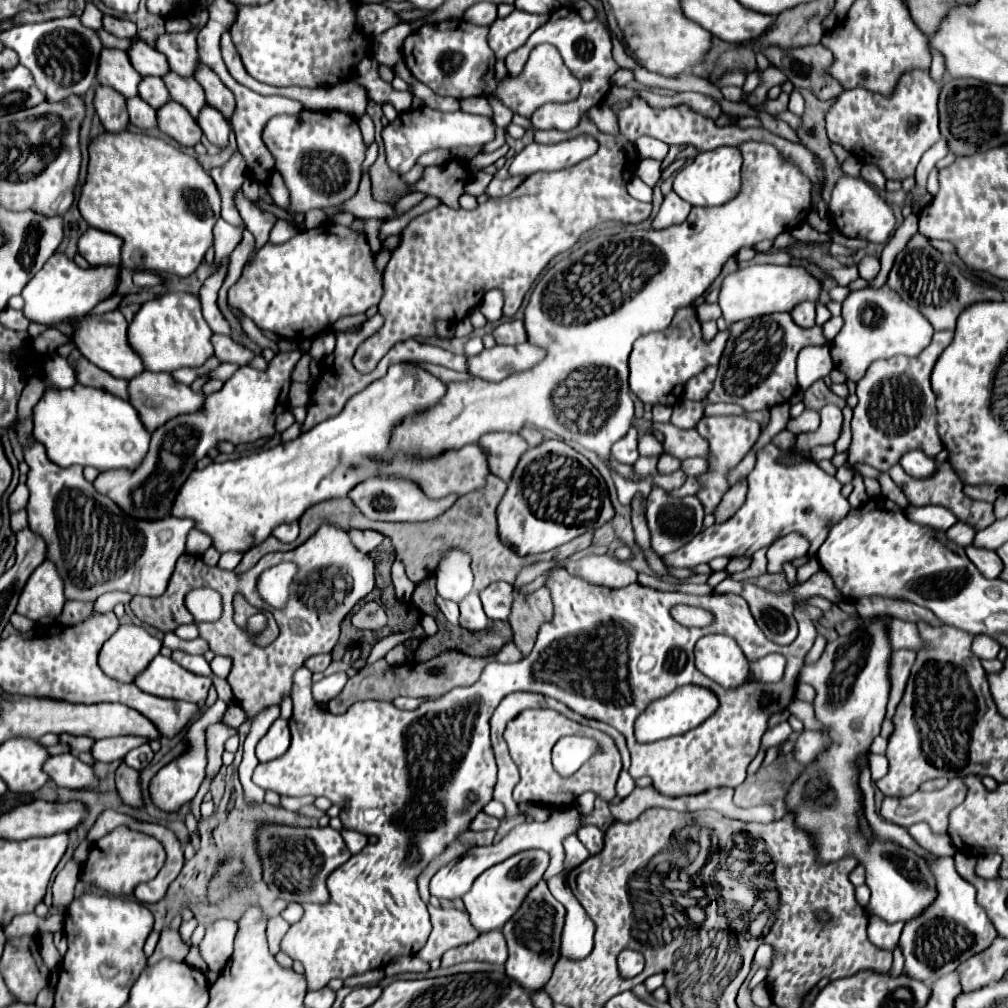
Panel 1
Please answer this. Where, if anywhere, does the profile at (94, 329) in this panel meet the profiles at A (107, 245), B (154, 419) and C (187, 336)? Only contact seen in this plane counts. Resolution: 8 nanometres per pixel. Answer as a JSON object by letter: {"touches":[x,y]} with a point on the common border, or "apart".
{"A":"apart","B":{"touches":[136,375]},"C":{"touches":[132,349]}}

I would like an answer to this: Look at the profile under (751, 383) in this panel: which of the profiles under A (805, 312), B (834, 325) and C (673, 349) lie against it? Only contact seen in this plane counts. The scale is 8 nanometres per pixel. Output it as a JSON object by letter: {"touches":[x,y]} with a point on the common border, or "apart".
{"A":{"touches":[797,324]},"B":{"touches":[824,335]},"C":{"touches":[724,346]}}

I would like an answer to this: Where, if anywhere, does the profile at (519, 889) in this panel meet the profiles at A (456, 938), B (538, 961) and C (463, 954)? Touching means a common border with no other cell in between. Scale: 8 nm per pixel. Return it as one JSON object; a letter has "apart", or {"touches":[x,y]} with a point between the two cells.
{"A":{"touches":[472,923]},"B":{"touches":[521,902]},"C":{"touches":[490,929]}}

